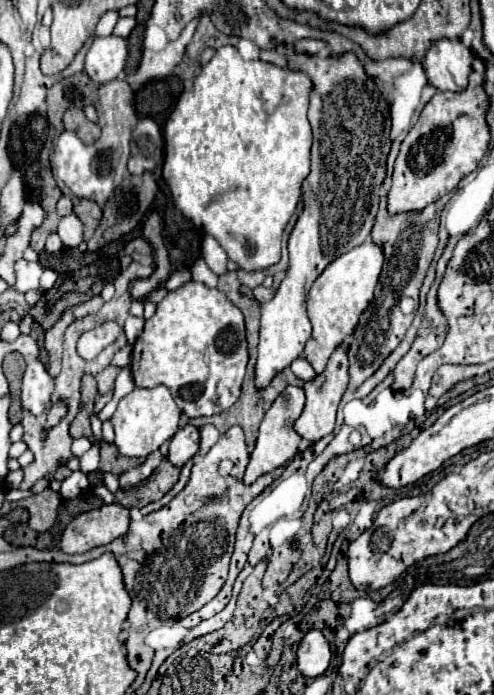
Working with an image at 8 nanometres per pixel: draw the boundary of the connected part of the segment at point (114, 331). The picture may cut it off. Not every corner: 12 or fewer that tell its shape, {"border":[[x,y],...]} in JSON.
{"border":[[115,321],[81,335],[78,354],[93,359],[121,335]]}

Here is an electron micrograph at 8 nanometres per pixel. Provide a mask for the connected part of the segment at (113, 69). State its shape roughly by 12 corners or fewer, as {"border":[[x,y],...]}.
{"border":[[95,37],[85,71],[97,85],[125,77],[127,41]]}

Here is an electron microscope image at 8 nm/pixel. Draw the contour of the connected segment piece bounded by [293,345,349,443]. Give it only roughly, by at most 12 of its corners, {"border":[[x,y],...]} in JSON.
{"border":[[347,349],[303,385],[307,401],[293,425],[309,443],[333,431],[349,383]]}

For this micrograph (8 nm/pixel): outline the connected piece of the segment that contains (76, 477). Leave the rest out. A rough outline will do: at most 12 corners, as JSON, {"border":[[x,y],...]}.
{"border":[[73,471],[59,489],[63,499],[75,499],[89,487],[87,475]]}

